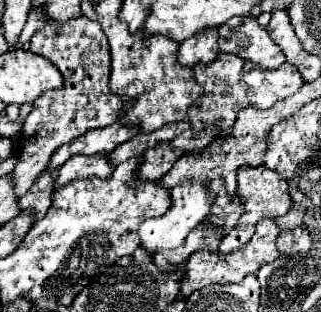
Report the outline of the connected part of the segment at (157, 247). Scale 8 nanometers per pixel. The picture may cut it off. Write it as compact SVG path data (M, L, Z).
M183 182L171 190L171 208L159 216L159 218L149 218L143 220L139 226L139 238L141 238L141 248L147 250L149 254L157 254L163 250L177 248L185 242L187 234L209 214L211 208L211 194L209 188L197 182Z

